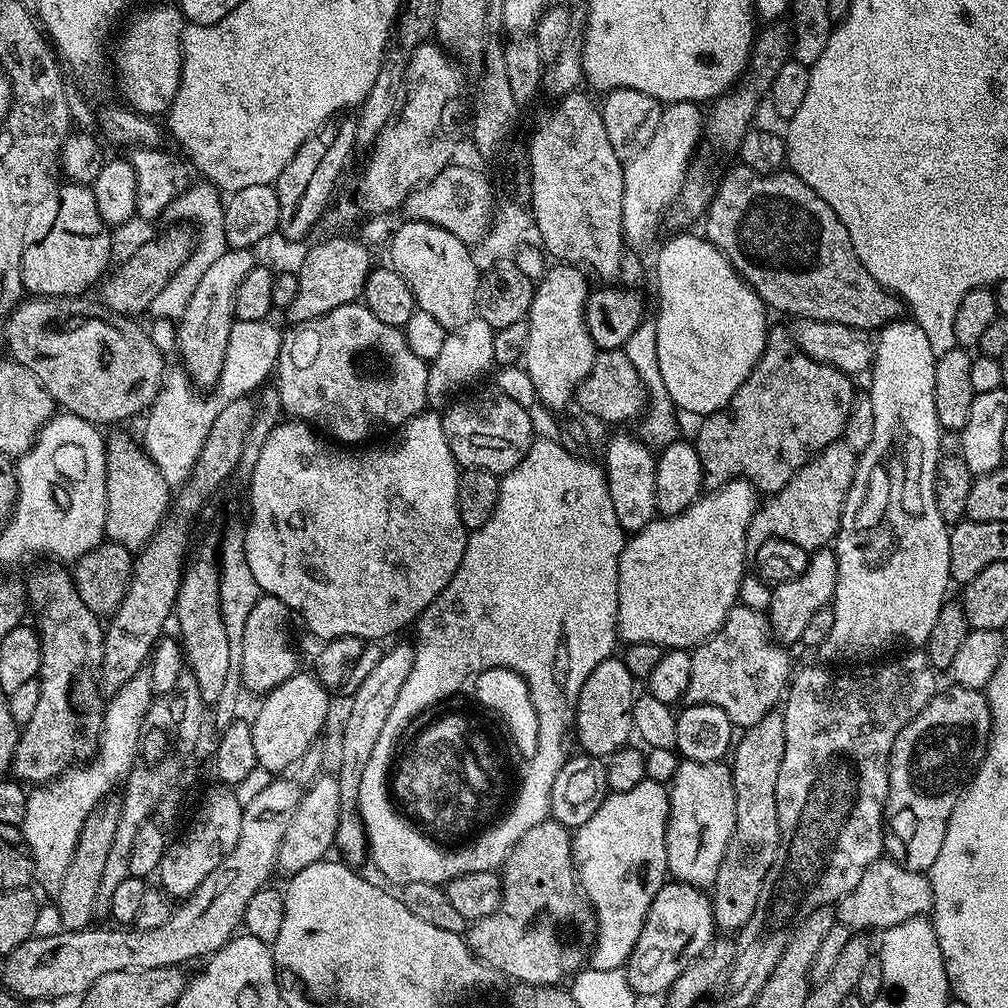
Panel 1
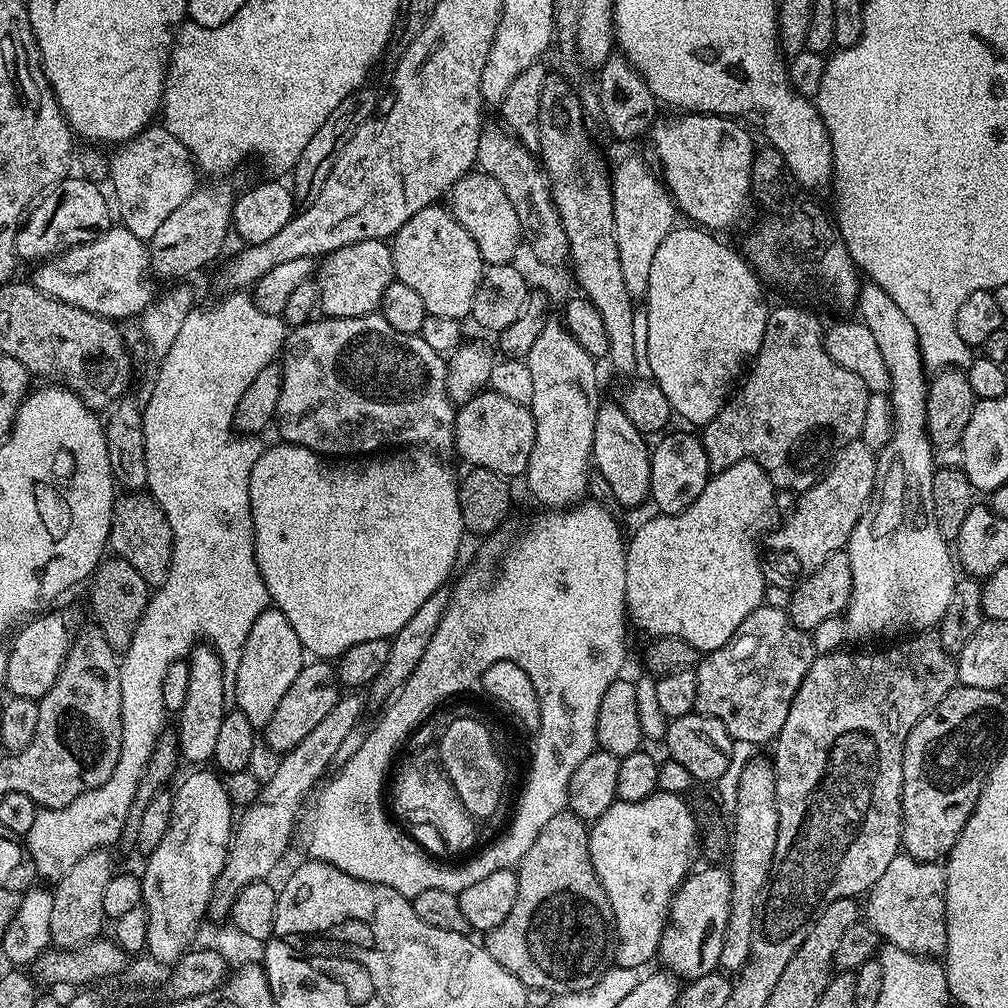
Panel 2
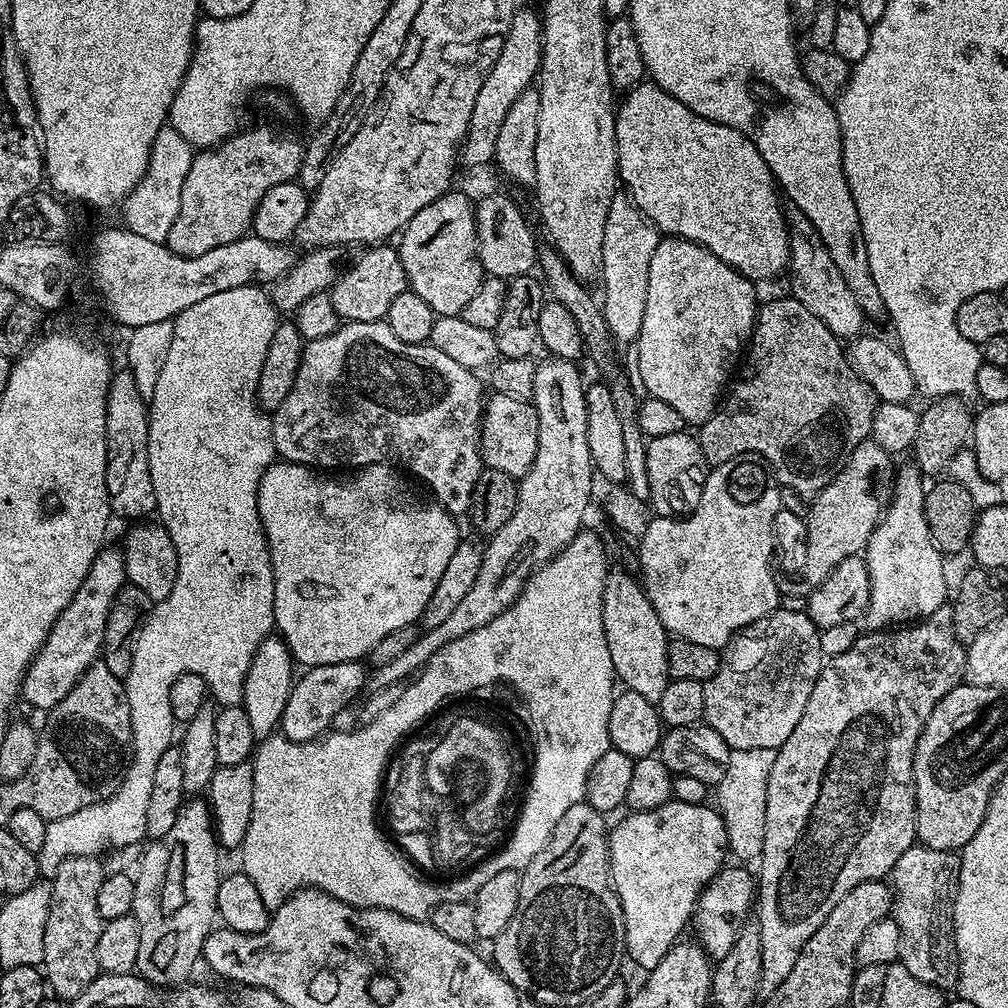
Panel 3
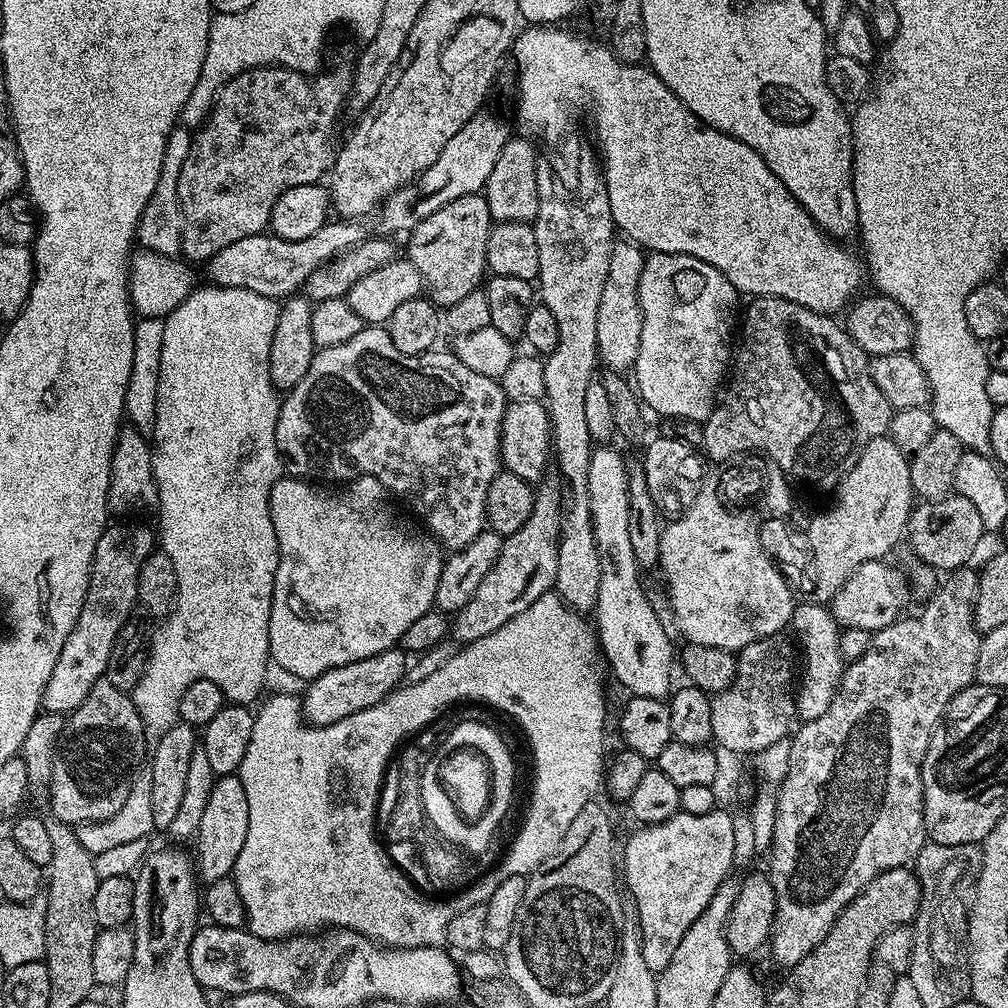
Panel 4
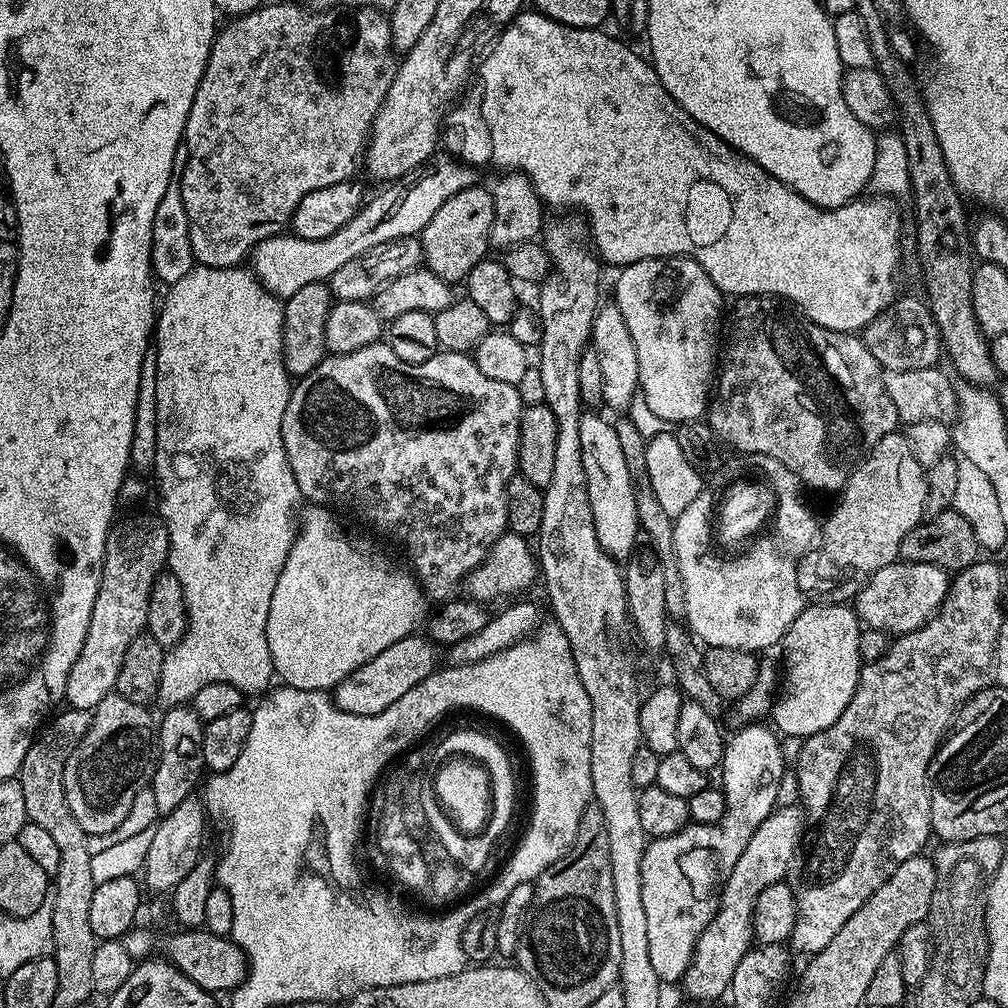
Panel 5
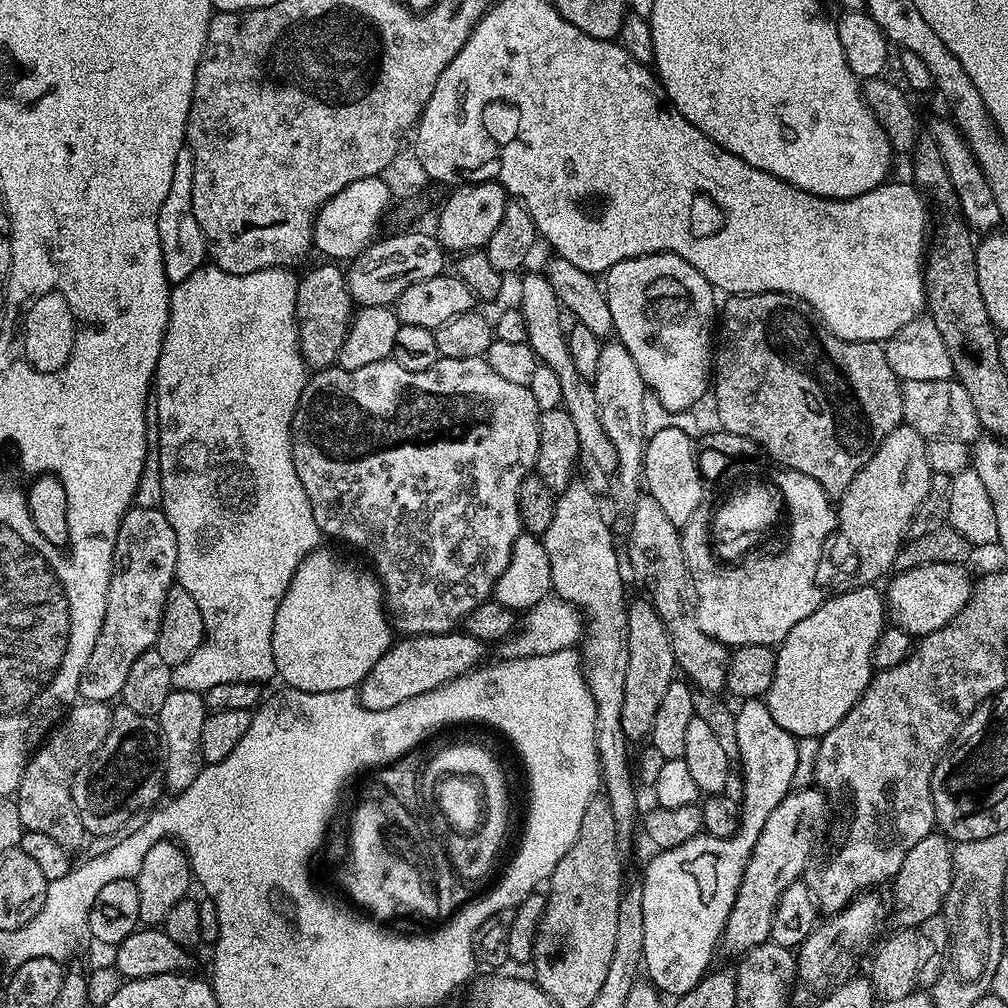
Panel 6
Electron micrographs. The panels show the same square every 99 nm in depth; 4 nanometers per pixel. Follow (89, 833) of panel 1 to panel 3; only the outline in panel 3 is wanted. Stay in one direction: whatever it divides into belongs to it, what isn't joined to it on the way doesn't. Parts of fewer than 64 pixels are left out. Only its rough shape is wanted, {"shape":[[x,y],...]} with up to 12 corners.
{"shape":[[71,856],[51,877],[42,971],[53,997],[100,975],[98,886],[106,868]]}

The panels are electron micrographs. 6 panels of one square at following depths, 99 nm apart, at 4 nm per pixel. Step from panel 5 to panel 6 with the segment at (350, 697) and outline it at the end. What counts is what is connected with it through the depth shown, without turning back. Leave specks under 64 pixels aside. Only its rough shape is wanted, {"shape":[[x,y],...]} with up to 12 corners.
{"shape":[[463,630],[404,636],[358,686],[390,710],[472,671],[485,645]]}

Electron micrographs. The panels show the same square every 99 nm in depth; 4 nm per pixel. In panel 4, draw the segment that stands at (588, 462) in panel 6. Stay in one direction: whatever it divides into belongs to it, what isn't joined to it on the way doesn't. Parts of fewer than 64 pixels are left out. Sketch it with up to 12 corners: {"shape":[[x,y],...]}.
{"shape":[[593,447],[594,631],[628,694],[673,691],[672,640],[640,585],[628,466]]}

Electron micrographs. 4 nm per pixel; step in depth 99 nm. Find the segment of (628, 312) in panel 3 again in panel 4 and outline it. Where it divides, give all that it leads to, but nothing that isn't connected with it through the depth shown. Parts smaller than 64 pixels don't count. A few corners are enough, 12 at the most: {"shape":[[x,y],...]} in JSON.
{"shape":[[620,238],[598,302],[596,351],[627,373],[642,342],[646,259]]}

